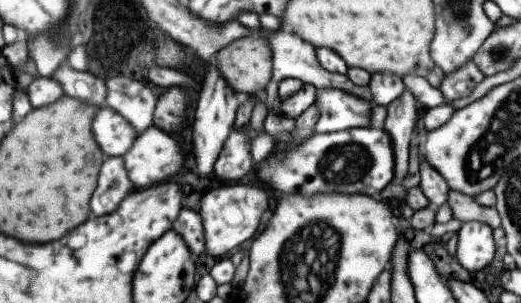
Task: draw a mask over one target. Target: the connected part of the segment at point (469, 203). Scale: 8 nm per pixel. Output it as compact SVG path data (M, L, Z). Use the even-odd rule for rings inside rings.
M449 189L446 204L451 209L452 219L457 219L461 223L469 221L485 223L491 230L500 227L500 220L494 207L479 205L471 196Z

